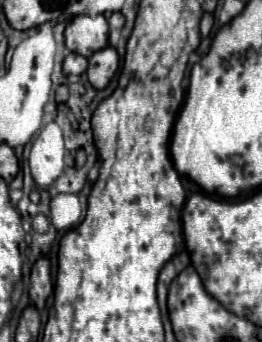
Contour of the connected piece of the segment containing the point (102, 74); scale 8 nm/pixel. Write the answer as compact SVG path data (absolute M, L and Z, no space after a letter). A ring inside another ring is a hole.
M112 46L94 52L88 58L88 80L96 90L104 90L116 70L120 68L120 58Z

